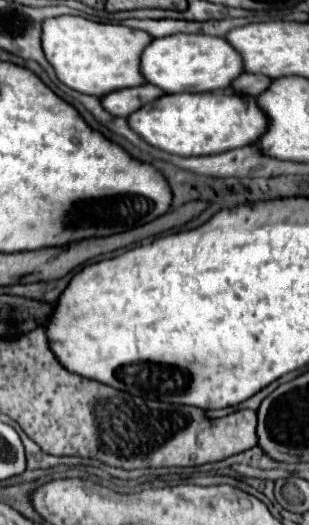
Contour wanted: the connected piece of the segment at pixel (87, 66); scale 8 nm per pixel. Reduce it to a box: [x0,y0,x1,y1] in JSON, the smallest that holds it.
[42,16,154,98]

